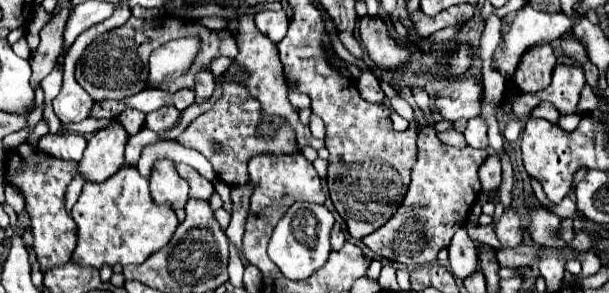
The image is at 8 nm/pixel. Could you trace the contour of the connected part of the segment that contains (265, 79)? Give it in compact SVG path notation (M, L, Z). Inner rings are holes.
M243 16L241 22L239 22L239 34L235 34L237 38L237 44L239 44L239 56L233 60L233 64L229 66L227 72L231 72L235 78L239 78L247 90L261 102L261 108L265 114L277 114L277 116L283 116L297 132L297 144L299 148L303 146L313 146L315 150L323 148L323 140L319 138L313 138L309 126L305 126L301 120L299 120L299 114L297 110L291 106L291 102L287 100L287 86L285 86L285 74L283 74L283 64L279 64L279 54L277 54L277 46L271 44L271 40L267 40L263 34L259 34L259 30L255 28L253 24L253 16ZM239 66L243 66L251 76L249 78L243 78L239 74Z

